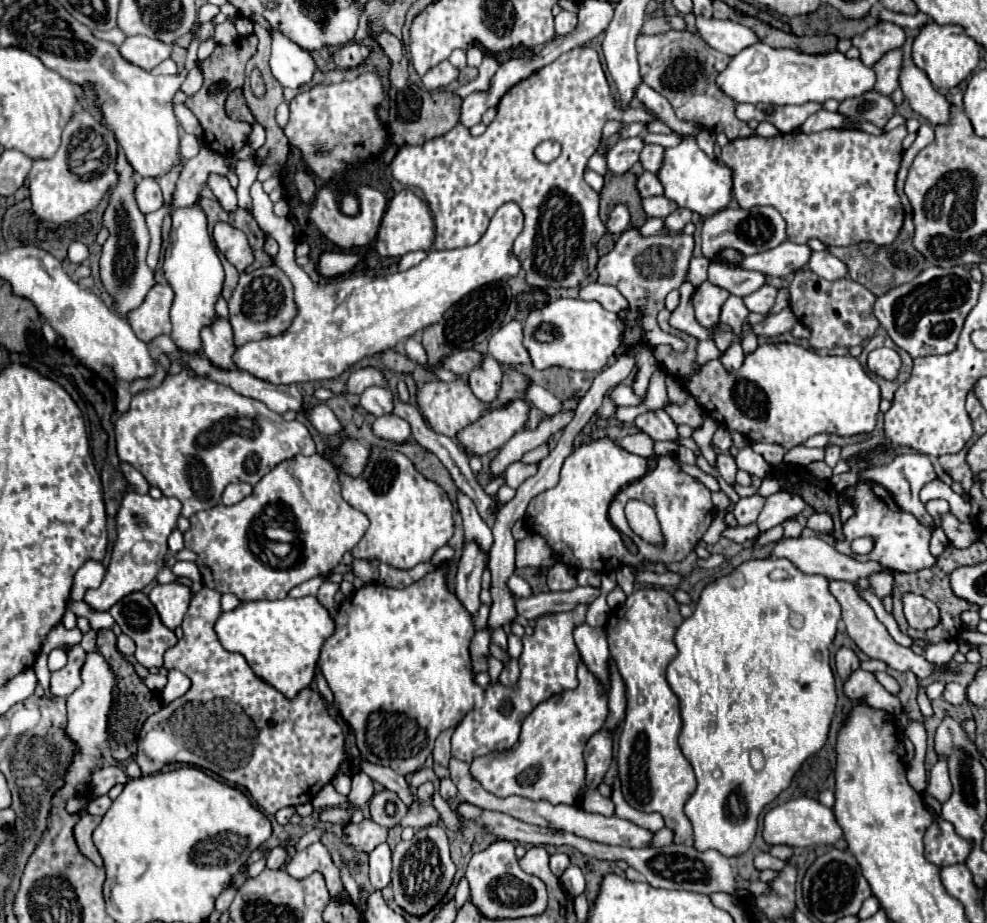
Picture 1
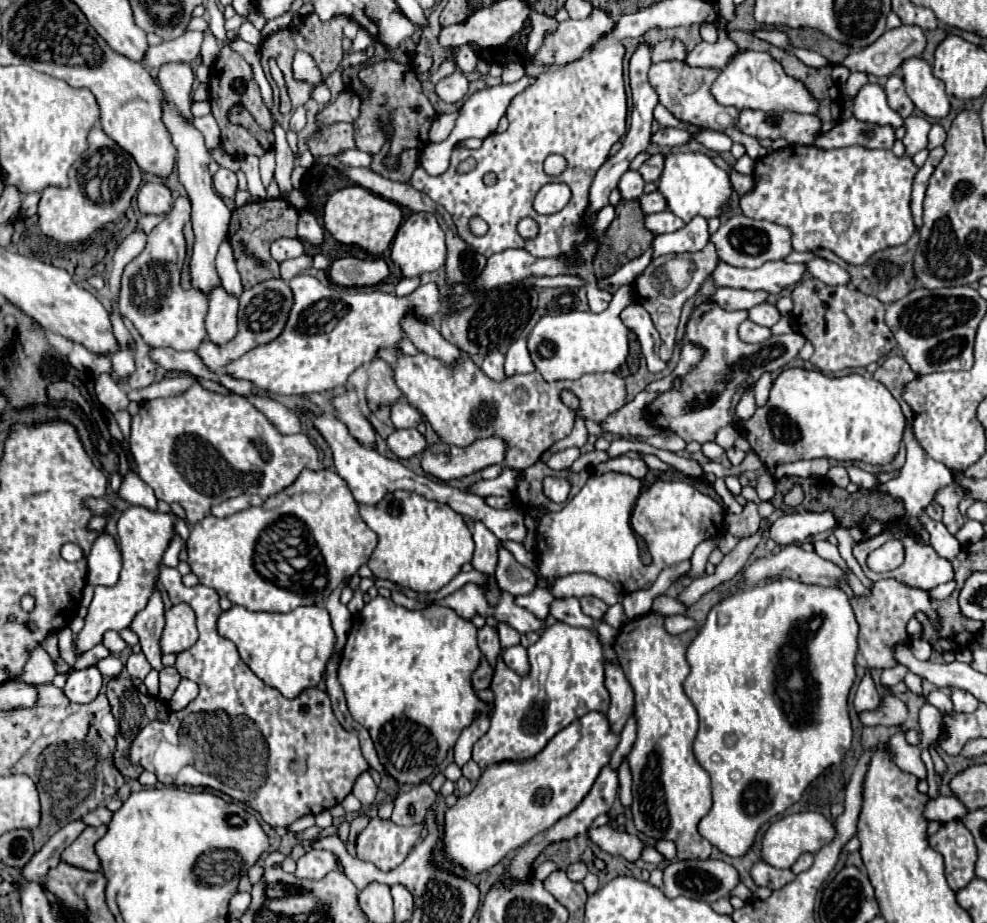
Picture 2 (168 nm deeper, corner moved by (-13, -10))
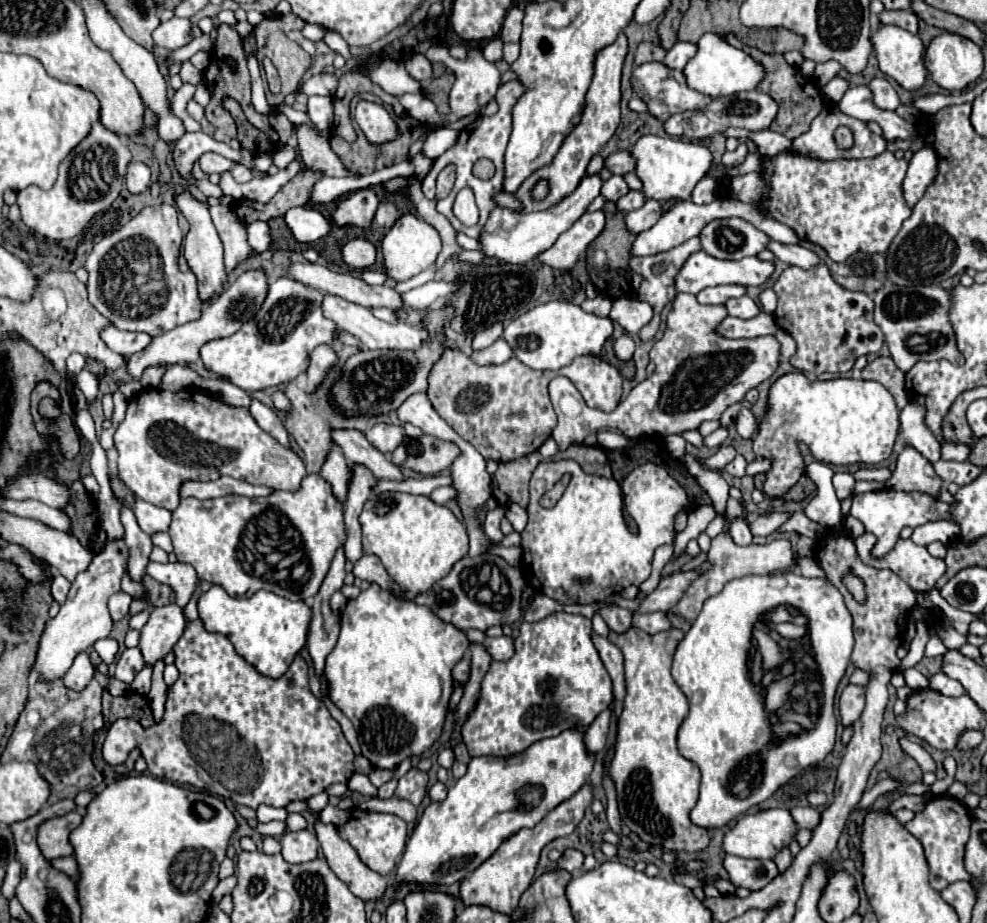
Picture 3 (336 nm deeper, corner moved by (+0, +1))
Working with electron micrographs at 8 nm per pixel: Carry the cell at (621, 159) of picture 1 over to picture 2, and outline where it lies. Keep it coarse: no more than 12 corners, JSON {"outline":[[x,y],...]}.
{"outline":[[627,170],[617,188],[625,200],[635,200],[643,194],[641,174]]}

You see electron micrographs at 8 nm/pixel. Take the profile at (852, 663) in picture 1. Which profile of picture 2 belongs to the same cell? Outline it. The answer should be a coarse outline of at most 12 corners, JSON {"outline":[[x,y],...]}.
{"outline":[[871,674],[859,682],[853,706],[875,710],[881,702]]}

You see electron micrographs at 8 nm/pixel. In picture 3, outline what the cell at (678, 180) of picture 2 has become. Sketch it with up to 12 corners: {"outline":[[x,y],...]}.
{"outline":[[644,135],[630,153],[646,199],[688,199],[712,167],[696,141]]}

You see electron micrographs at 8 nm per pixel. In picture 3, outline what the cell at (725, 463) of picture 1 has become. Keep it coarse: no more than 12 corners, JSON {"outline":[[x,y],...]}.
{"outline":[[740,517],[730,525],[736,545],[750,545],[752,533]]}

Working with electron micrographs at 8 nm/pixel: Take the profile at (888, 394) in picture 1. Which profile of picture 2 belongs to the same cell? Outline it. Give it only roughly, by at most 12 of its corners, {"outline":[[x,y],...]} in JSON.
{"outline":[[903,356],[889,358],[873,378],[895,396],[907,422],[913,420],[909,404],[901,398],[903,384],[917,374]]}

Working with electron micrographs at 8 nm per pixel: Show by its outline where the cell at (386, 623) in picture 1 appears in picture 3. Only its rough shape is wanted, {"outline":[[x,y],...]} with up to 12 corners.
{"outline":[[372,583],[340,615],[330,701],[396,769],[440,737],[470,641]]}

